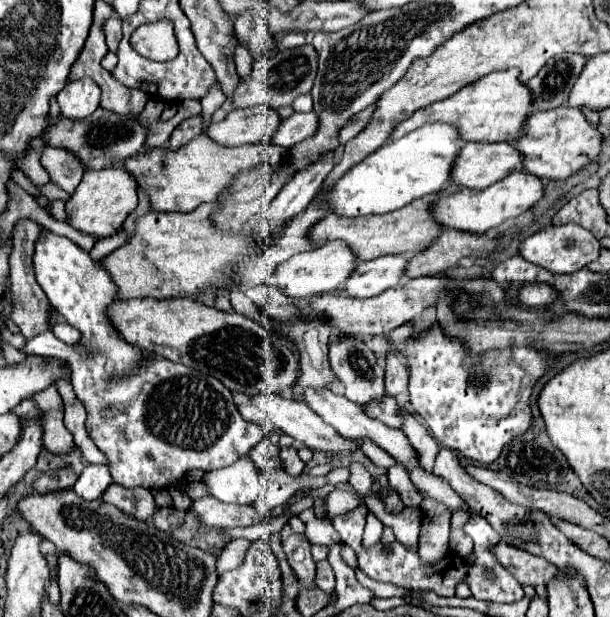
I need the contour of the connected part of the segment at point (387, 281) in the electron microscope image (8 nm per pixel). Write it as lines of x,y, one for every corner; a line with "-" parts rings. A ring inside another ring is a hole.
398,255
376,257
372,261
360,261
354,269
354,275
344,283
348,297
374,297
382,291
400,285
406,281
404,269
408,259

